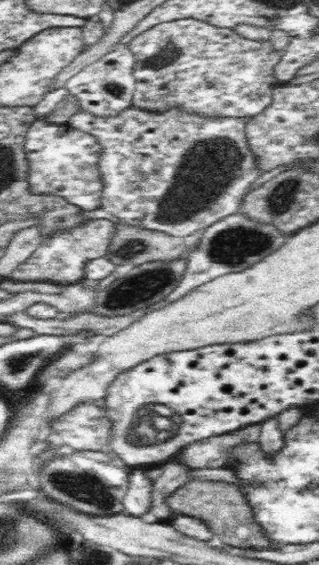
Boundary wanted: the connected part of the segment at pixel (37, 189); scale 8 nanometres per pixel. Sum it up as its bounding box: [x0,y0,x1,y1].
[24,120,102,212]

